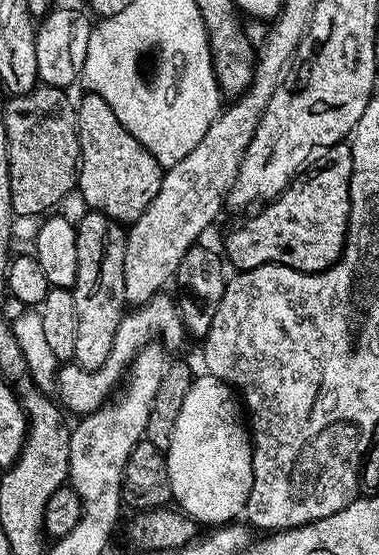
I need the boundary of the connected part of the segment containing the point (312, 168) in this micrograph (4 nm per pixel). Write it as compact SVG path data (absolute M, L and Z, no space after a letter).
M341 142L323 149L275 200L267 201L255 213L257 216L253 220L246 221L241 228L234 229L225 238L222 252L227 263L231 267L233 264L233 269L236 270L257 268L263 264L285 264L291 268L297 268L299 272L322 272L325 268L329 268L344 252L344 239L348 233L348 215L350 214L351 177L351 147Z

